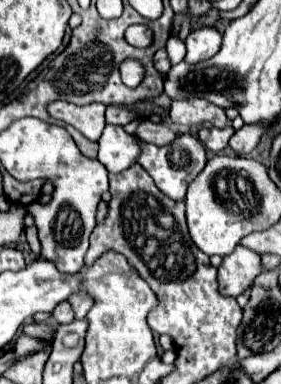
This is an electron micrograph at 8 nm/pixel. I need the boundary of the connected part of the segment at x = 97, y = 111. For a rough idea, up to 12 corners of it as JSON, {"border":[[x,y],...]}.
{"border":[[64,100],[48,114],[96,142],[104,130],[104,104]]}

